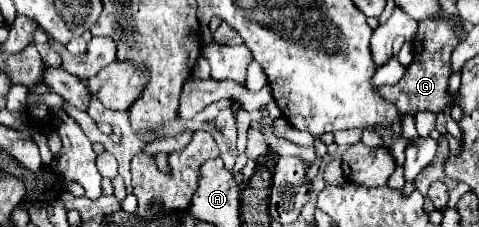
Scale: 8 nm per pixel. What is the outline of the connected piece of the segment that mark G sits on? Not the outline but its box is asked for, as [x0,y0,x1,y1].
[378,19,460,115]

